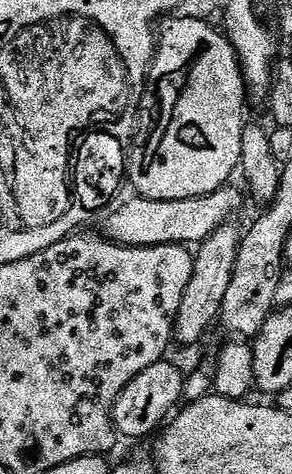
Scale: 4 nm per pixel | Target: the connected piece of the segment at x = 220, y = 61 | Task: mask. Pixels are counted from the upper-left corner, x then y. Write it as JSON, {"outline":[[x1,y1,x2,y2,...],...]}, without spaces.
{"outline":[[178,17,167,18,157,32,157,47,148,76,155,97,162,102,162,116,158,119,158,127,151,129,150,136,145,136,144,142,135,147,128,159,129,186,131,183,143,199,176,201,207,195,227,186,242,161,242,134,248,124,248,96,246,78,242,75,242,65,234,46,219,28,206,23,205,18,174,18]]}

